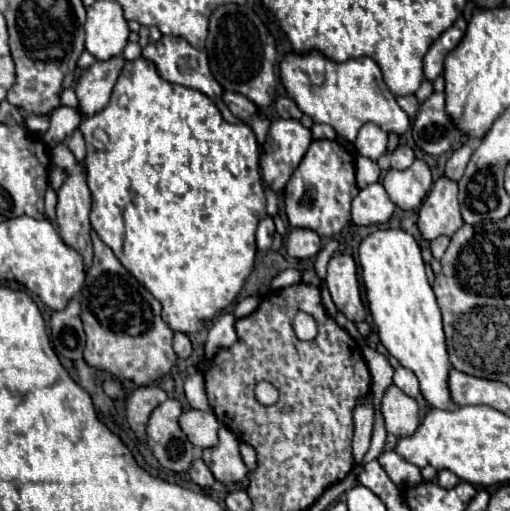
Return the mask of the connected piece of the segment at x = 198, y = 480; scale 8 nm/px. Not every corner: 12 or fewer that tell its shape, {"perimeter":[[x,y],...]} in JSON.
{"perimeter":[[199,458],[193,460],[189,476],[201,488],[215,482],[211,470]]}

